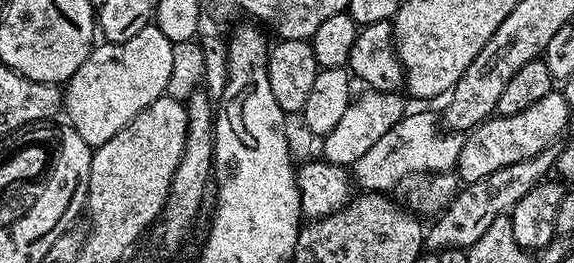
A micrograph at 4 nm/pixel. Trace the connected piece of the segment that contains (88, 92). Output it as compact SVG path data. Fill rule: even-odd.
M153 23L145 31L125 39L125 43L99 43L73 71L73 75L62 86L61 109L67 112L66 124L92 151L100 149L121 127L125 127L149 103L164 96L173 68L173 43Z

